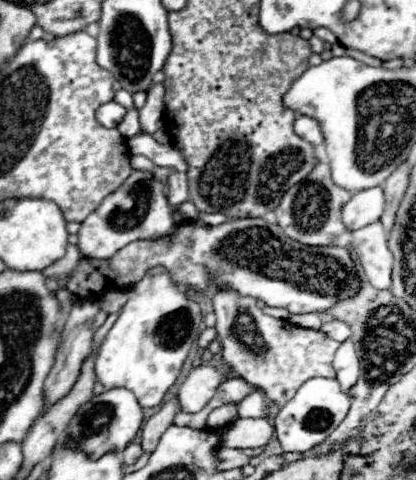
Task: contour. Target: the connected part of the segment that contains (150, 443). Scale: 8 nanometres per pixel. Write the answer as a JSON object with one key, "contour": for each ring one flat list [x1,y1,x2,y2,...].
{"contour":[[172,397,170,401,166,401,162,405,162,409,158,413,154,413,142,427,142,449,152,453,158,445,158,439,162,437,162,433,172,425,172,419,174,415,178,413,180,405,178,405,178,399]]}

